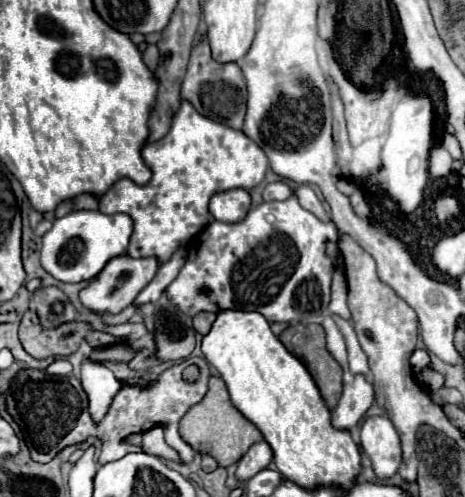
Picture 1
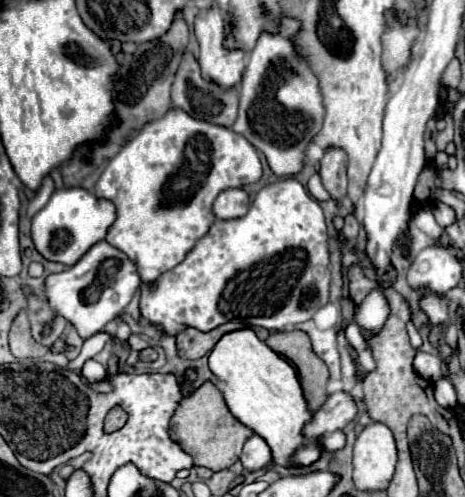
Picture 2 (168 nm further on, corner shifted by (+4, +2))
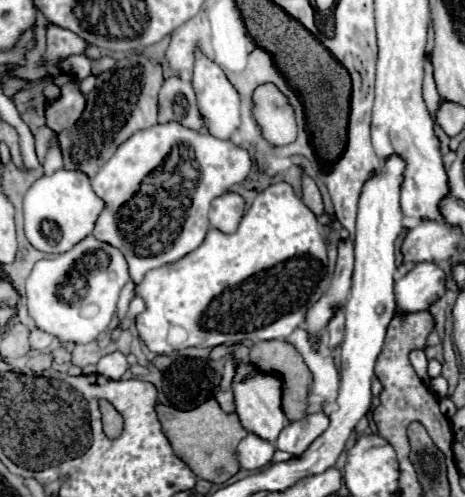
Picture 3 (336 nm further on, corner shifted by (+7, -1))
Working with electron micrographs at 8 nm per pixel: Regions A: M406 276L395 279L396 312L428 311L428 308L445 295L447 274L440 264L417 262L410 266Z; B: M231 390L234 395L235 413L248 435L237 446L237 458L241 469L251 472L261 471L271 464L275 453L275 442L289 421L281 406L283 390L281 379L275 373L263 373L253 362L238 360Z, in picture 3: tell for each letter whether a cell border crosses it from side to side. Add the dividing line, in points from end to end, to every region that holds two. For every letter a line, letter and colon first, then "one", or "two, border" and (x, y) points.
A: one
B: two, border (248, 433), (255, 433), (274, 443)

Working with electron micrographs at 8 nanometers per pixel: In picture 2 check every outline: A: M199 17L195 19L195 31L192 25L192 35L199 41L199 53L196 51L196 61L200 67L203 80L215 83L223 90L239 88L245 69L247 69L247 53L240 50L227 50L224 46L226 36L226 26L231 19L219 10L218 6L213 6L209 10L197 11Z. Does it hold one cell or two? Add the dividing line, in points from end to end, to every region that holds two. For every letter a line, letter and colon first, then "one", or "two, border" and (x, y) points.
A: one

